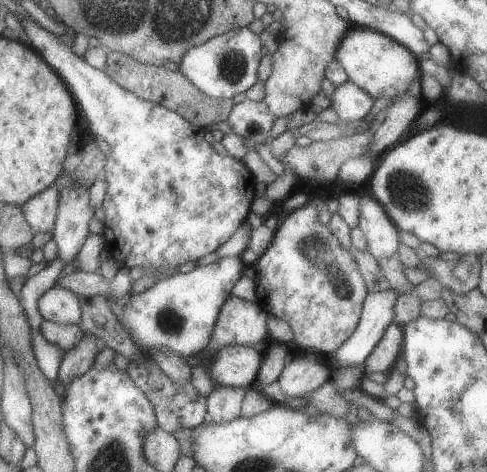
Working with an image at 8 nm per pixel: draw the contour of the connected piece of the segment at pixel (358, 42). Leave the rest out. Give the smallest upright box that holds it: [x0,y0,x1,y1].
[334,25,420,98]

